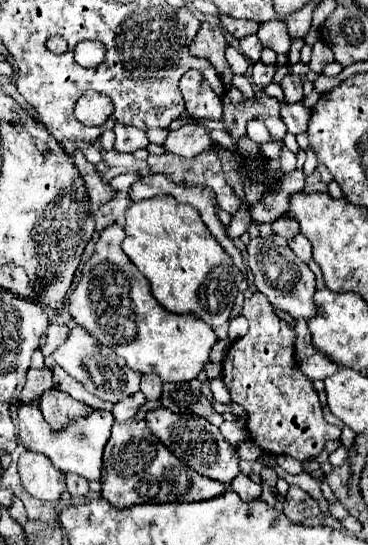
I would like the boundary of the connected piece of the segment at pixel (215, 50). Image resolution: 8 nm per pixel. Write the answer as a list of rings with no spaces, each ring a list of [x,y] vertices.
[[[203,22],[197,36],[193,38],[193,44],[189,46],[189,50],[199,50],[199,54],[195,52],[195,56],[201,56],[201,58],[207,58],[215,70],[219,72],[221,80],[225,82],[225,86],[231,84],[231,66],[227,64],[225,60],[225,48],[227,48],[227,42],[223,38],[223,30],[221,26],[215,26],[211,22]]]

